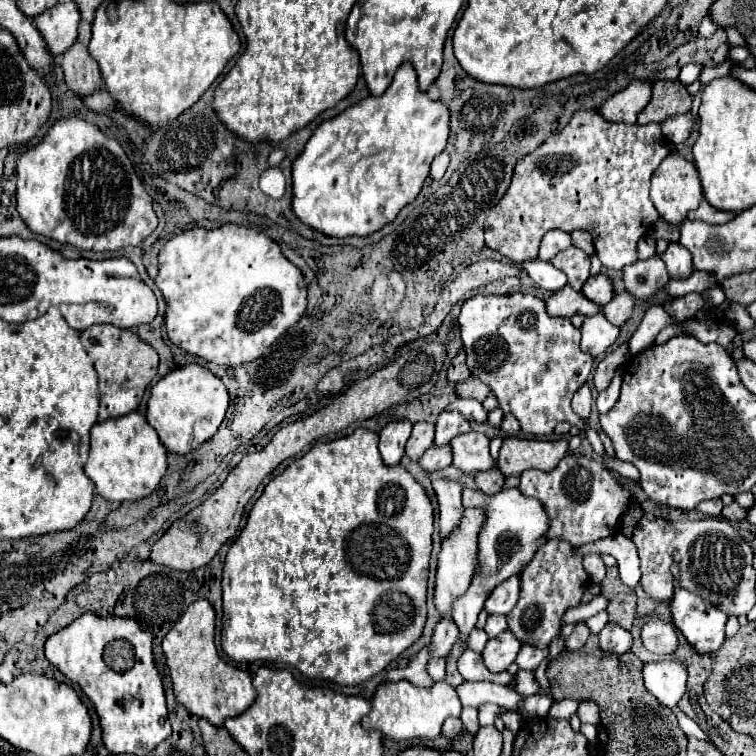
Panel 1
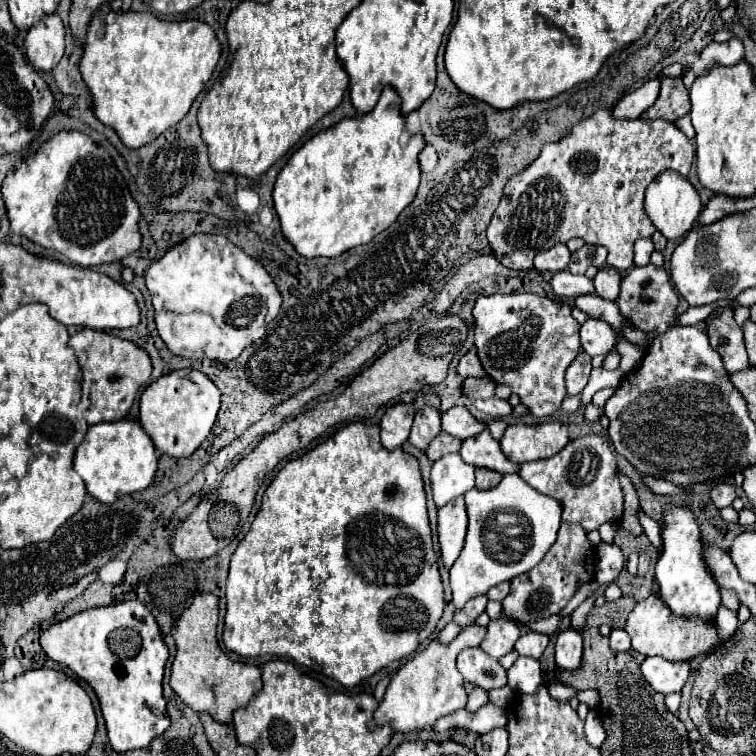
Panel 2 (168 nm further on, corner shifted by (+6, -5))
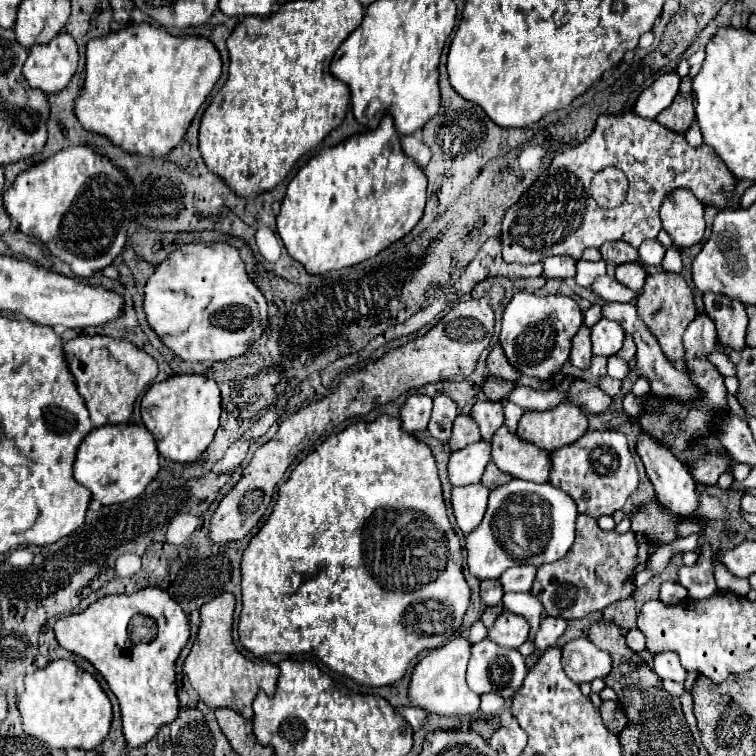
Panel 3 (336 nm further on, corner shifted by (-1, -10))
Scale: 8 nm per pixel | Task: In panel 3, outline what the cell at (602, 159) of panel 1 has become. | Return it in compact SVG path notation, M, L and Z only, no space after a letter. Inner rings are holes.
M624 112L618 116L602 114L596 122L594 132L576 148L568 148L568 150L556 154L550 168L544 174L540 174L540 178L528 188L528 192L522 194L522 198L506 212L504 222L502 222L502 234L500 234L500 240L504 246L502 256L506 262L536 264L536 262L542 262L544 258L556 256L556 254L566 254L566 256L572 256L574 260L580 260L586 248L590 248L590 246L600 248L604 242L610 242L610 240L624 240L624 242L630 242L634 248L638 248L644 240L656 238L656 234L660 232L658 210L660 210L664 198L674 188L686 188L702 204L716 206L716 208L724 210L734 200L736 184L738 184L738 180L734 178L734 174L730 174L726 164L722 164L722 160L714 154L714 150L710 146L704 144L702 148L692 148L682 134L670 132L666 126L658 124L656 120L642 118L634 112ZM606 166L620 168L630 182L628 196L626 196L624 204L614 210L608 210L608 208L600 208L592 200L592 196L586 196L584 210L582 210L582 192L590 186L594 174Z

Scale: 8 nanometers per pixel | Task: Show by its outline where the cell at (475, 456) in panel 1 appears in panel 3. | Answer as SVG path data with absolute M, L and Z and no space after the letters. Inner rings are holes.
M502 426L492 438L492 462L514 478L548 482L552 452L528 444L516 432Z

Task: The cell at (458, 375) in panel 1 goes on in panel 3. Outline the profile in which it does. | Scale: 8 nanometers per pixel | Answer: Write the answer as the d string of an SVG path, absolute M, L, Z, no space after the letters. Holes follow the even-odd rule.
M496 344L496 346L492 348L492 352L490 352L486 364L488 364L488 368L490 368L490 374L494 374L494 376L498 376L498 378L512 380L512 382L516 382L516 380L520 378L518 368L514 368L514 366L508 362L508 358L506 358L506 354L504 354L504 350L502 350L500 344Z

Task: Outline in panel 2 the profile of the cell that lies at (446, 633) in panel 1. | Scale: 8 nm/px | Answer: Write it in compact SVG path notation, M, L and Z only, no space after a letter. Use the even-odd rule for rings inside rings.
M481 595L481 599L471 599L471 603L467 603L463 609L455 609L455 615L453 615L453 621L463 629L467 629L469 625L475 623L475 619L485 611L485 605L487 605L487 597Z

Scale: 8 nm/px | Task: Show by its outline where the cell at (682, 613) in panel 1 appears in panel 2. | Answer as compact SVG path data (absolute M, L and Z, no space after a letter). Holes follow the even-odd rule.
M667 505L663 521L665 551L655 565L655 581L659 585L661 601L671 609L673 617L683 619L715 619L721 597L711 573L701 557L701 535L695 523L695 515L687 507Z

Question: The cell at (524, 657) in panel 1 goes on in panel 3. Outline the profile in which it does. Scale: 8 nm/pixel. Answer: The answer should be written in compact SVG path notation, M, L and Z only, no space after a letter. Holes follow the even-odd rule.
M546 616L540 624L540 630L534 636L536 648L542 652L546 650L550 644L554 644L566 630L566 620L562 618L554 618L554 616Z

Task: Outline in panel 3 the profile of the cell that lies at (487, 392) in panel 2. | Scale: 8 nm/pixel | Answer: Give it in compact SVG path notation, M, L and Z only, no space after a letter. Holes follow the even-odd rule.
M490 376L484 386L482 386L486 398L490 400L504 400L510 396L510 392L514 390L514 382L510 380L502 380L502 378L496 378L496 376Z

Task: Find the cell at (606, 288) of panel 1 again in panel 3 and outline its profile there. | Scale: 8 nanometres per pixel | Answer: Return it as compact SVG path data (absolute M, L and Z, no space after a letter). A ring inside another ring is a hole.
M624 262L624 264L616 266L616 278L622 284L626 284L628 288L642 290L642 286L646 282L646 270L640 262Z

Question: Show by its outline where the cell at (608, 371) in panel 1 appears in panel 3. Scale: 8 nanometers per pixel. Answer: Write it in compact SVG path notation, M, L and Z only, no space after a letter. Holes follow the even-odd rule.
M630 334L624 336L624 346L622 346L622 350L620 350L618 354L620 354L620 358L624 358L624 360L632 360L632 358L634 358L634 354L636 354L636 344L634 344L634 340L632 340Z

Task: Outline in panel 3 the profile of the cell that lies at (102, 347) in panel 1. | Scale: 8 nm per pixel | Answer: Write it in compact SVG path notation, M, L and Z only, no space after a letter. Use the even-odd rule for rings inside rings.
M80 334L64 342L62 348L64 348L68 368L74 376L76 388L86 402L94 426L128 422L136 398L140 396L140 392L146 390L146 386L158 374L156 360L144 350L130 344L128 340L116 340L100 334L94 336Z

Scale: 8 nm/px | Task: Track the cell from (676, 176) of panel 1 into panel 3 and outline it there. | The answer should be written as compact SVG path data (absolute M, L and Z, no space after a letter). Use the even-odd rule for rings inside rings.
M674 190L672 196L666 196L660 218L676 248L694 246L704 236L704 206L692 192Z

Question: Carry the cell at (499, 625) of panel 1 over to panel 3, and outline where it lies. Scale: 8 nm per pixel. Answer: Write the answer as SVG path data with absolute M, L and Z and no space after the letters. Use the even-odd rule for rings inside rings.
M456 638L438 650L428 652L414 668L408 696L414 706L426 708L438 716L470 716L480 708L480 696L472 692L466 684L466 664L470 658L470 642L466 638Z

